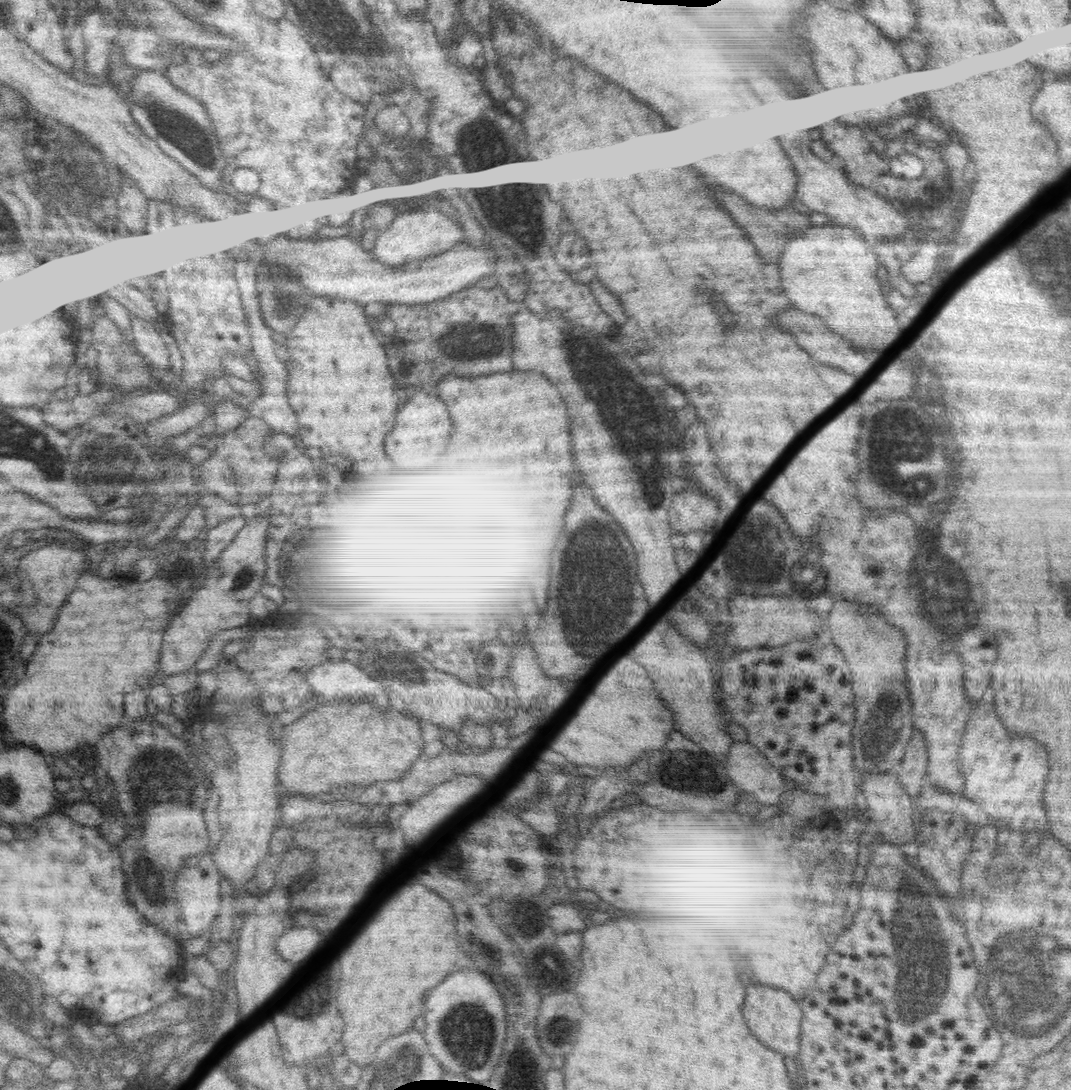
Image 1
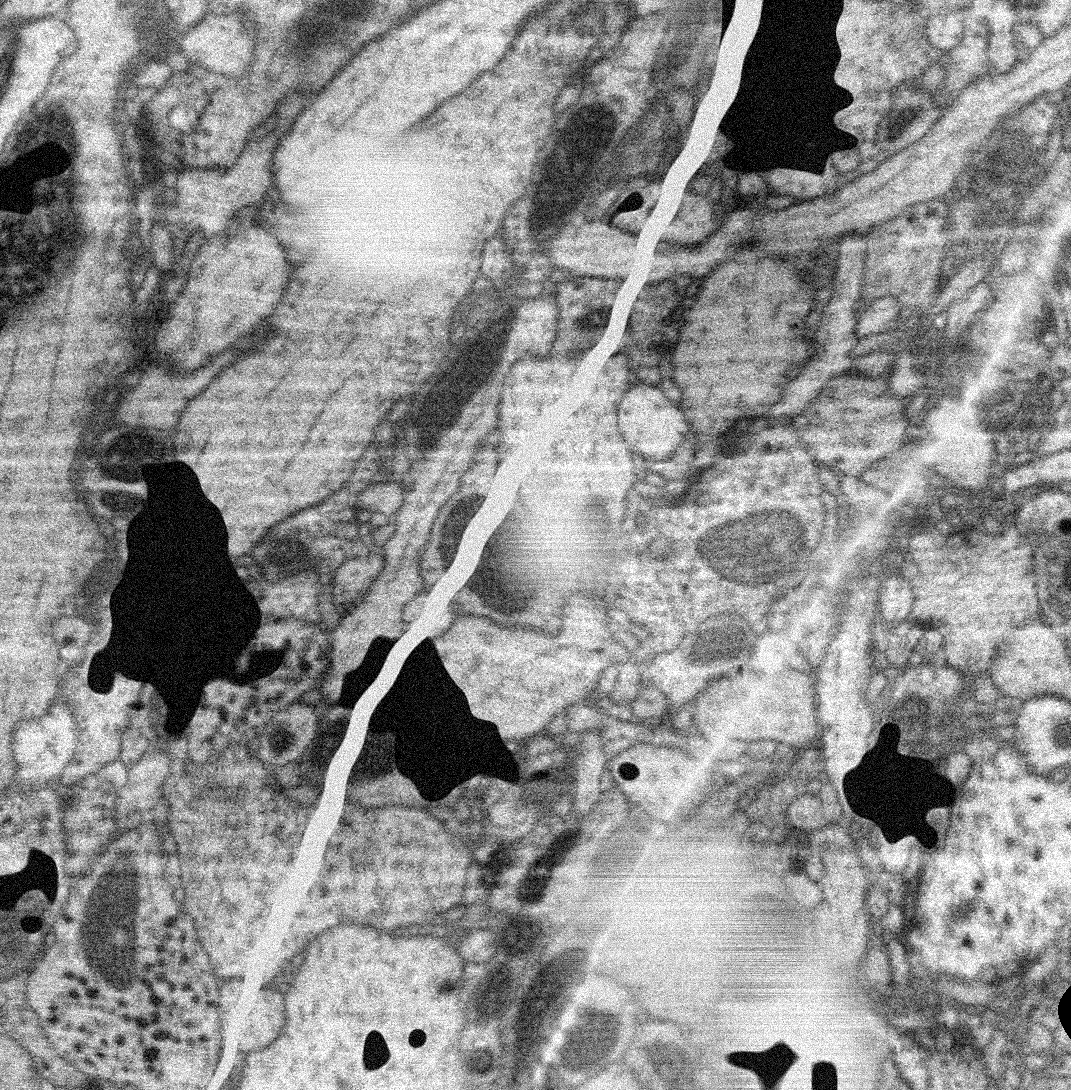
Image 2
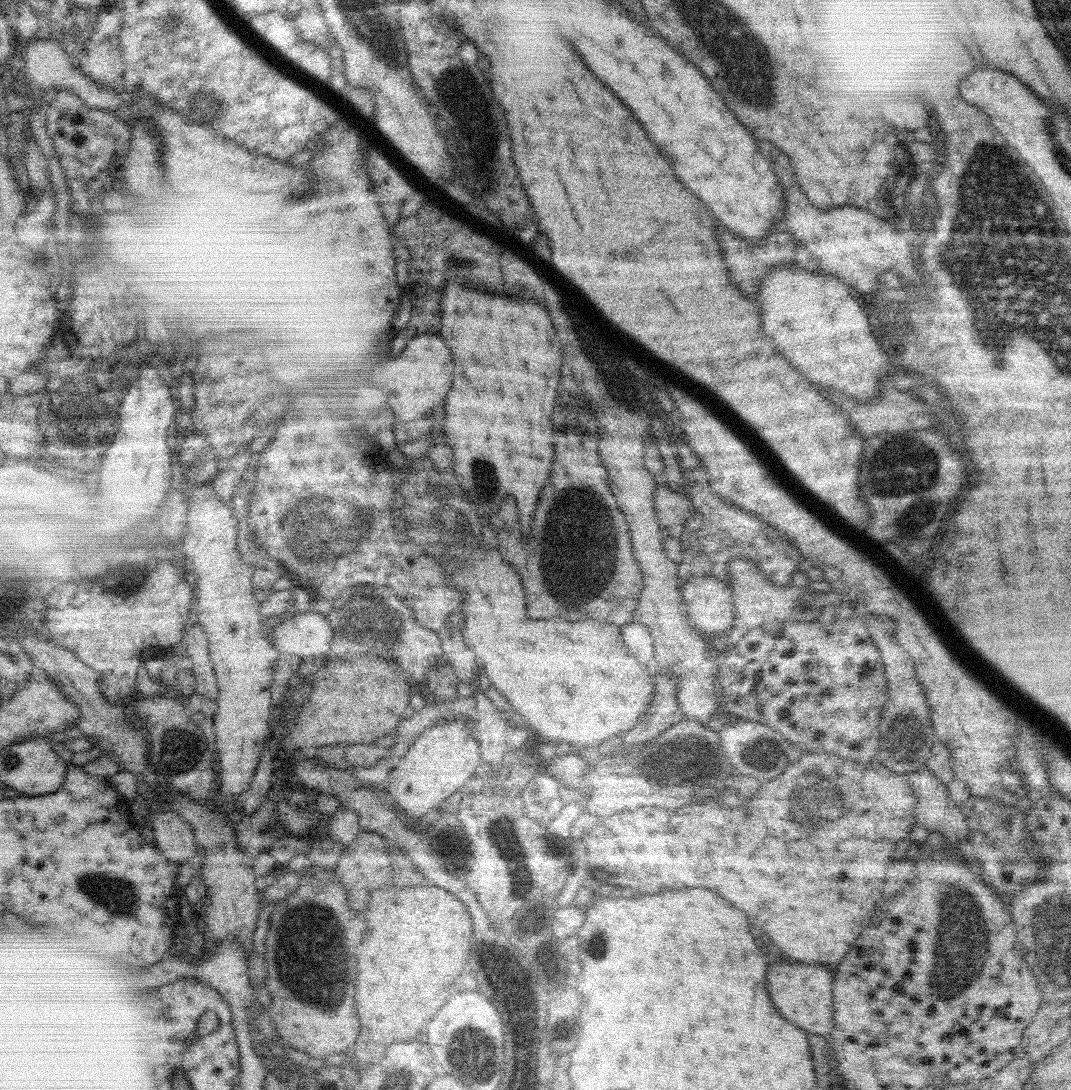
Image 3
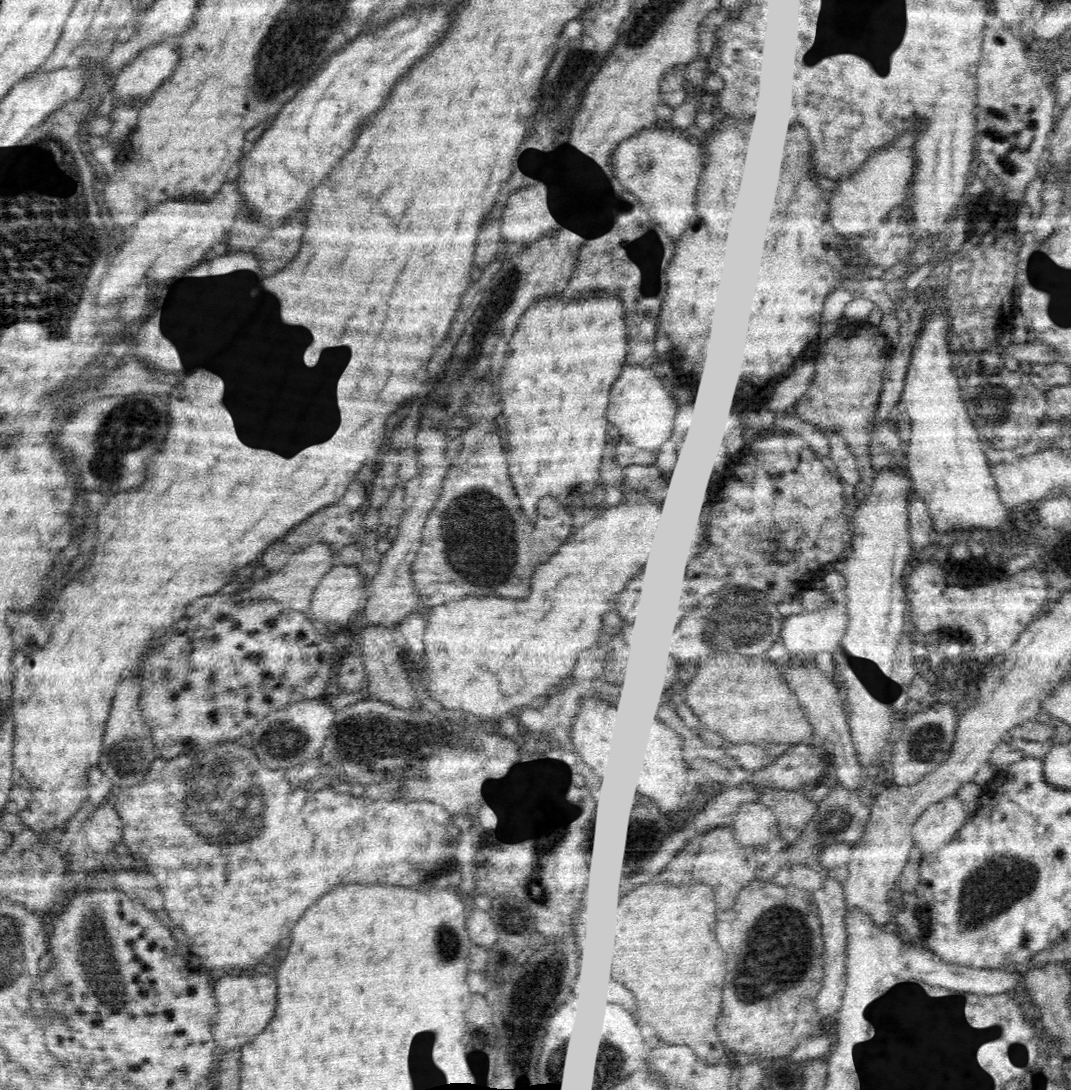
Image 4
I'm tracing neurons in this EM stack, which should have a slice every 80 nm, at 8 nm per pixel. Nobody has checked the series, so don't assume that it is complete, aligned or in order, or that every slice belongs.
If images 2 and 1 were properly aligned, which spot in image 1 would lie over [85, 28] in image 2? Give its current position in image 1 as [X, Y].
[1015, 92]

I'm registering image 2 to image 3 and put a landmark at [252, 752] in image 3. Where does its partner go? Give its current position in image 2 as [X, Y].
[834, 736]

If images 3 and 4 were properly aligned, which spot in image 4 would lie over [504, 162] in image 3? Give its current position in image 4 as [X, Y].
[528, 140]

